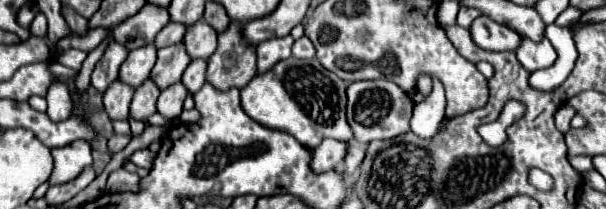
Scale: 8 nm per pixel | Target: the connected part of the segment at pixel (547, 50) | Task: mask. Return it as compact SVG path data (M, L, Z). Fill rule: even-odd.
M522 39L522 45L516 49L516 57L526 71L536 71L536 69L550 67L556 61L556 51L548 39L540 43Z

